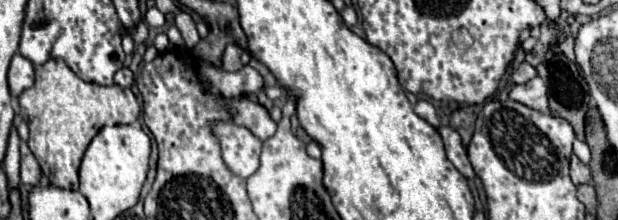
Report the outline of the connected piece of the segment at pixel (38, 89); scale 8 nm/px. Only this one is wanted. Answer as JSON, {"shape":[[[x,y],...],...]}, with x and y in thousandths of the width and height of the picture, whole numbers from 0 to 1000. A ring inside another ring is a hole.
{"shape":[[[81,264],[78,282],[55,300],[55,318],[55,391],[29,436],[32,527],[39,536],[39,500],[45,527],[45,664],[81,836],[126,864],[126,764],[142,655],[165,573],[220,555],[227,518],[223,455],[210,400],[197,400],[191,382],[159,391],[129,364],[104,273]]]}

